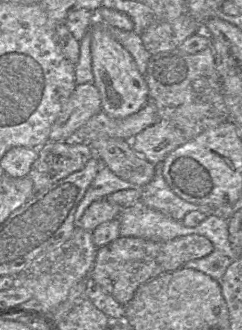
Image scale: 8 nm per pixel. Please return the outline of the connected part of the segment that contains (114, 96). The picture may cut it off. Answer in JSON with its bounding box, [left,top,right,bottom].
[90,22,149,118]

